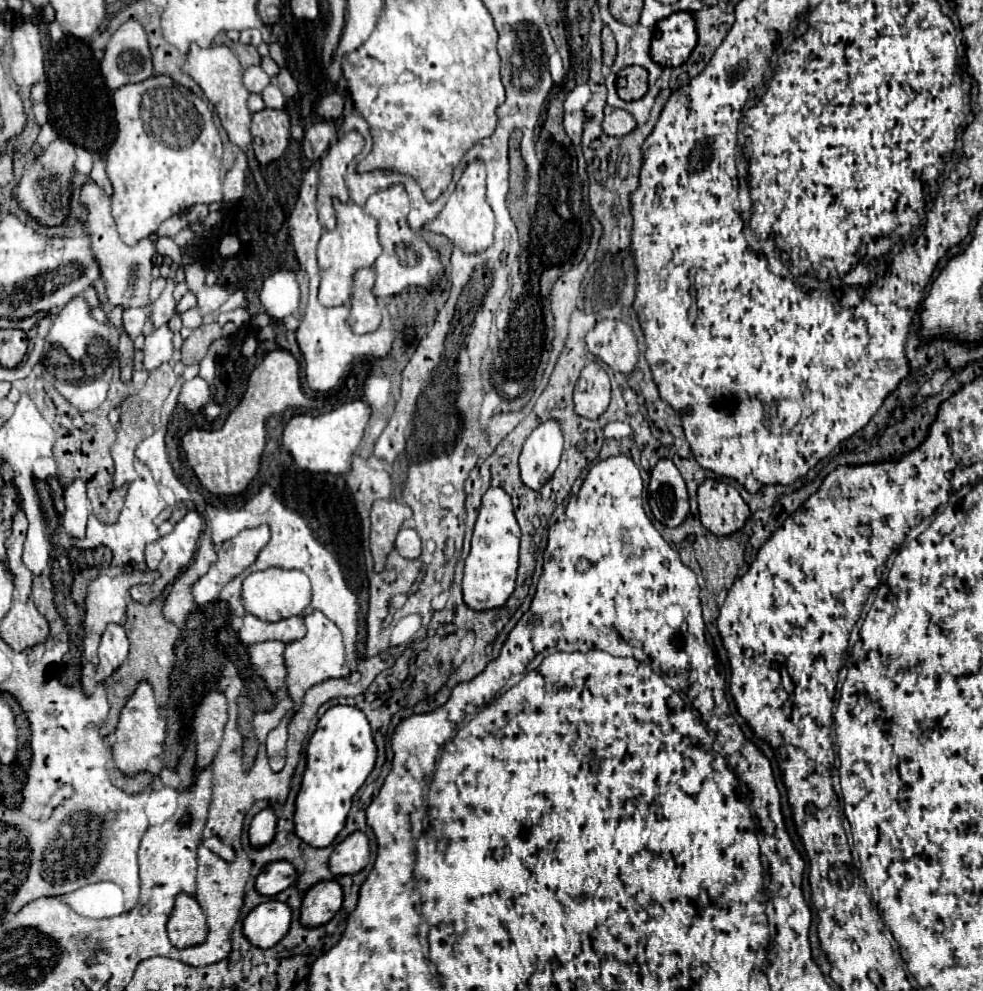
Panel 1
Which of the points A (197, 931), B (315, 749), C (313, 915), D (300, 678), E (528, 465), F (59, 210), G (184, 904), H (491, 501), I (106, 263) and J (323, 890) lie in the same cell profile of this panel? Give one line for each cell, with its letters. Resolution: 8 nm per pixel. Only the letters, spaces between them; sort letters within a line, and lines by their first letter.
A G
B
C J
D
E
F
H
I

